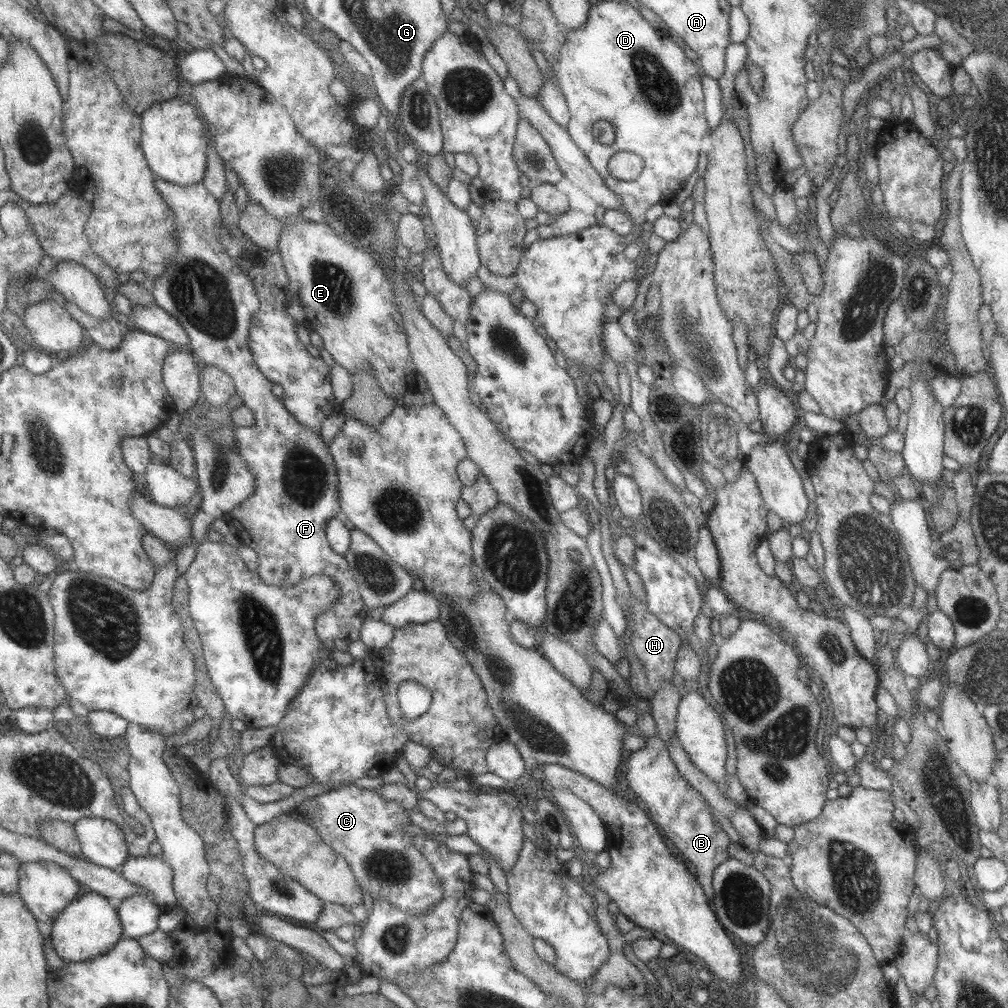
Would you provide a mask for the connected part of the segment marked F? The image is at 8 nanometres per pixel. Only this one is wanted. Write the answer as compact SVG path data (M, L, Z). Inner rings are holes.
M157 177L156 185L176 214L176 236L181 249L176 261L166 269L166 272L158 280L152 280L150 291L158 306L173 314L183 324L192 341L191 351L202 358L205 364L217 366L233 376L238 395L241 396L244 405L255 412L257 418L251 426L235 426L235 442L241 449L241 455L249 463L249 469L257 477L257 488L253 496L249 496L245 502L240 502L239 507L230 512L233 520L229 520L229 524L237 528L239 541L251 547L257 554L258 572L265 582L280 587L291 587L315 575L331 575L335 578L341 585L341 596L327 612L323 612L317 618L316 631L327 649L347 652L351 642L361 640L361 626L369 617L369 611L365 608L360 583L357 582L348 559L333 550L326 533L329 522L342 512L339 469L335 457L331 454L329 443L325 441L323 434L299 422L288 410L283 398L273 394L275 383L261 372L254 358L250 346L250 329L253 315L262 306L259 290L249 270L241 269L221 244L222 203L209 191L204 182L181 186Z

